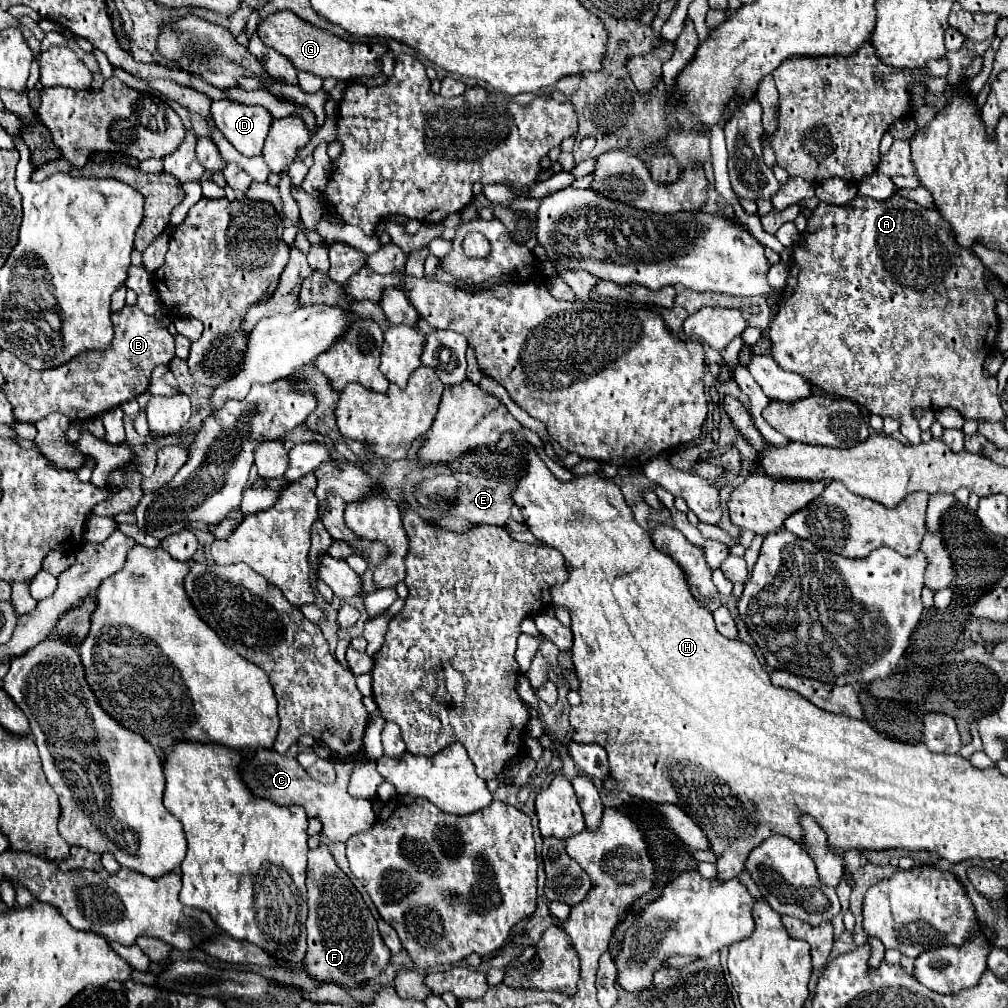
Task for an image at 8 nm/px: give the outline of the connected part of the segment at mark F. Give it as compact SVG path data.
M326 845L308 853L308 953L304 959L306 973L316 983L336 983L346 987L364 987L378 977L390 963L390 951L384 945L376 919L366 907L362 895L340 871Z

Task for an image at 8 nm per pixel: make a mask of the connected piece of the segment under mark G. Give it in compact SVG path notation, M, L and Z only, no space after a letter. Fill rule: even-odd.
M278 11L268 15L266 19L260 21L258 25L258 37L262 43L268 47L276 49L278 53L286 55L298 71L308 71L318 77L336 77L340 81L348 81L356 75L366 75L366 77L376 77L380 75L380 57L386 53L386 47L364 45L364 43L348 43L324 29L312 27L310 23L304 23L298 15L292 11Z

